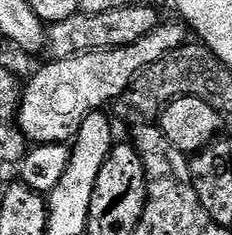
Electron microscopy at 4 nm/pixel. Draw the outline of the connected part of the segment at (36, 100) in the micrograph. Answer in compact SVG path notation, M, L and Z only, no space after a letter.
M161 20L160 26L154 31L150 31L150 35L146 35L146 39L138 39L138 43L130 43L126 47L90 51L73 57L49 60L49 65L42 66L29 81L26 81L20 95L18 124L29 142L33 146L68 145L78 135L85 119L91 113L108 107L104 105L110 104L111 101L116 101L119 97L121 100L127 94L134 78L143 69L150 67L150 63L158 63L158 59L162 59L162 55L170 55L170 51L178 51L178 47L189 44L190 30L188 26L184 24L183 20L175 20Z

